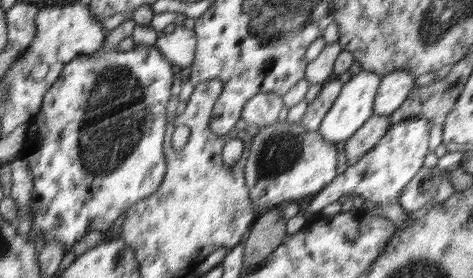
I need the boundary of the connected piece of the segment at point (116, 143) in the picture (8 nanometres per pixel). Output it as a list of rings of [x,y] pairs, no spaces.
[[[135,45],[130,51],[104,50],[95,51],[94,54],[84,54],[78,58],[74,58],[72,63],[68,62],[68,67],[63,67],[64,75],[61,75],[55,82],[56,87],[52,87],[52,91],[48,92],[48,99],[44,99],[44,111],[40,111],[40,115],[36,115],[36,119],[28,122],[29,139],[27,146],[23,152],[28,160],[32,177],[34,178],[34,186],[31,192],[30,205],[26,210],[30,212],[32,217],[32,225],[30,225],[30,234],[24,236],[24,240],[35,244],[38,238],[38,232],[42,232],[44,236],[44,244],[50,242],[60,242],[64,244],[66,253],[70,252],[74,245],[90,231],[106,232],[107,229],[122,215],[122,213],[130,210],[135,203],[146,199],[152,195],[157,187],[160,187],[167,171],[167,162],[163,153],[163,140],[167,127],[167,106],[171,99],[171,87],[175,82],[175,74],[177,69],[166,59],[161,51],[155,46]]]

